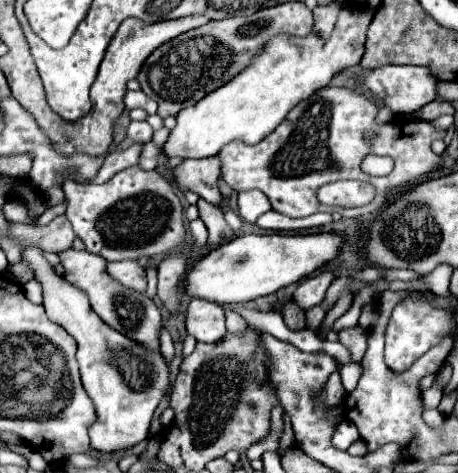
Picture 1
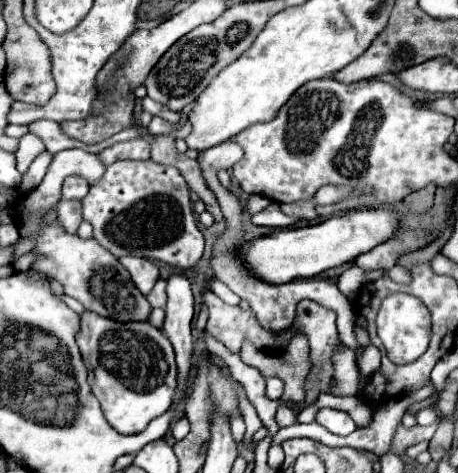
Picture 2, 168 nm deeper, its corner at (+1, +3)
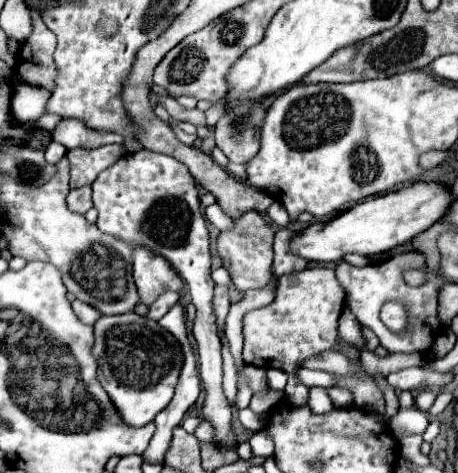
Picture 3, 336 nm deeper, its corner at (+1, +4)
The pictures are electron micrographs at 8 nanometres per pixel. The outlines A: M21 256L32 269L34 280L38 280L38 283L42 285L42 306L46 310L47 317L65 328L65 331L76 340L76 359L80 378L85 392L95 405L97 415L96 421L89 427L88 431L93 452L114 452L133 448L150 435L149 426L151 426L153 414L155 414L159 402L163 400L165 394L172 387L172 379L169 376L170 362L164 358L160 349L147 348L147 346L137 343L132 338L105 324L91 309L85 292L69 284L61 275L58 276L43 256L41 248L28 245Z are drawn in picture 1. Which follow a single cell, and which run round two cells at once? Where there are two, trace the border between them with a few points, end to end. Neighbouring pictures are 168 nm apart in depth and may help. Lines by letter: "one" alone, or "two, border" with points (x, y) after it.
A: one

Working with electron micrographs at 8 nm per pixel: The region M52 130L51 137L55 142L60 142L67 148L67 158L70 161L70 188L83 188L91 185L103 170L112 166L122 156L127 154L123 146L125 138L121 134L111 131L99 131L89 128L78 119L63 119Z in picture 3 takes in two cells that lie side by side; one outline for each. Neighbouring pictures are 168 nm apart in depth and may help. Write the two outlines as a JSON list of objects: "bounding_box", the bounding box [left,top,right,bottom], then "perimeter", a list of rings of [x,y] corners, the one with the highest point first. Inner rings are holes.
[{"bounding_box":[50,119,125,150],"perimeter":[[[63,119],[55,127],[50,132],[52,140],[66,146],[67,150],[93,149],[110,144],[123,145],[125,140],[121,134],[89,128],[78,119]]]},{"bounding_box":[67,144,127,188],"perimeter":[[[110,144],[99,148],[73,148],[67,150],[70,161],[70,188],[83,188],[91,185],[103,170],[112,166],[122,156],[127,154],[127,148],[121,144]]]}]

